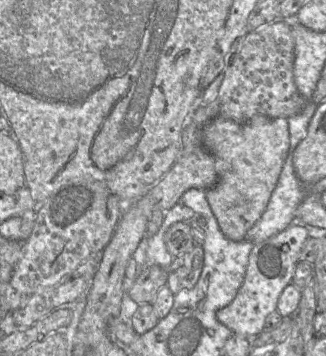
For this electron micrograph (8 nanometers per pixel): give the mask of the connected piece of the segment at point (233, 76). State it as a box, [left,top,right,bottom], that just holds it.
[191,19,306,130]

